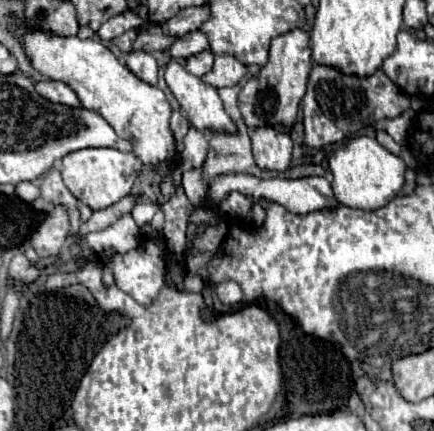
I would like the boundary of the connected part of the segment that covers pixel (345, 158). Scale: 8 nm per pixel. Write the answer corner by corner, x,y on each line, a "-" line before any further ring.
355,136
341,142
329,156
329,170
333,174
331,188
339,204
357,210
377,210
401,190
405,162
387,152
375,138

